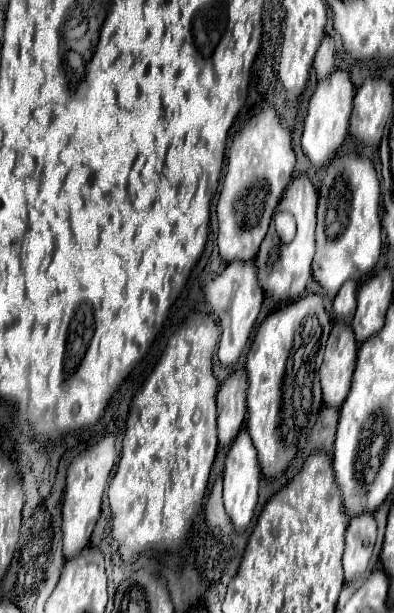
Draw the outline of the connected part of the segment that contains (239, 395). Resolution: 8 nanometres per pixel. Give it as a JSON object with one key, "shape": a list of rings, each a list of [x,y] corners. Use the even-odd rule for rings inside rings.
{"shape":[[[232,373],[218,391],[218,439],[220,447],[228,449],[240,433],[246,417],[246,373]]]}

